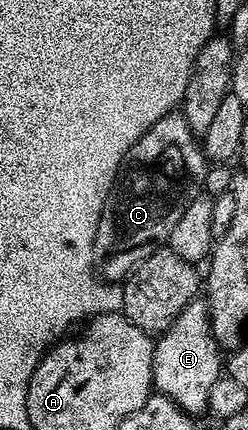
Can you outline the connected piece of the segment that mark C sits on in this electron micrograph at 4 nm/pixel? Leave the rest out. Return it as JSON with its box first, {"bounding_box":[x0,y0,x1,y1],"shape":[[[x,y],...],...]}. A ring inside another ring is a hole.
{"bounding_box":[92,110,208,282],"shape":[[[178,110],[169,112],[145,132],[126,151],[124,164],[125,167],[116,177],[114,187],[106,195],[106,205],[102,208],[92,246],[94,271],[107,282],[118,282],[129,276],[138,267],[139,262],[151,256],[169,241],[172,226],[176,226],[180,214],[184,214],[184,210],[195,195],[203,191],[202,183],[208,167],[199,137],[190,132],[188,122]]]}

